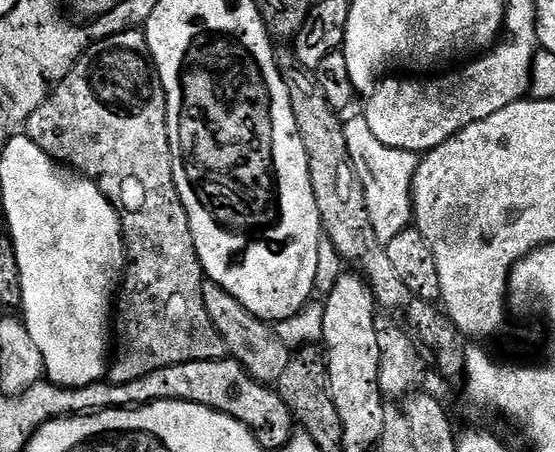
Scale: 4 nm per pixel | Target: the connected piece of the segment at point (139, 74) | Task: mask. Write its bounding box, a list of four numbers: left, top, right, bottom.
[26,29,229,385]

